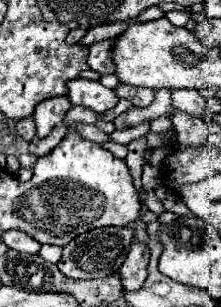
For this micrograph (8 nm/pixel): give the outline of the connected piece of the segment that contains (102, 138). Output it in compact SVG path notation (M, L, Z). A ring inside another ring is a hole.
M78 124L78 132L80 132L84 138L88 138L90 142L104 144L104 142L110 140L110 136L108 136L104 130L100 130L98 126L90 126L90 124Z

